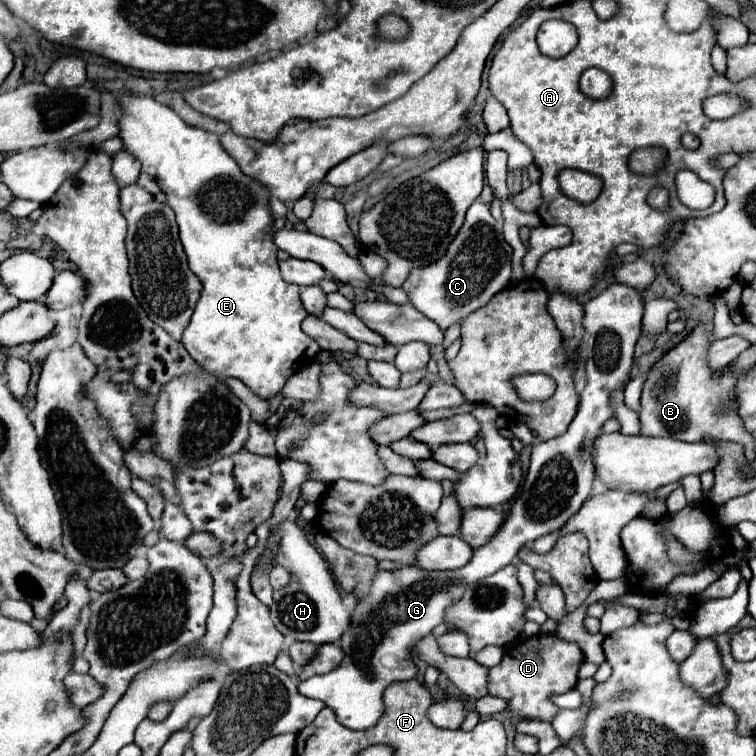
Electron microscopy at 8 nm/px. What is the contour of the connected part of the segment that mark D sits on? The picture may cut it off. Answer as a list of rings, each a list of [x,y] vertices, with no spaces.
[[[537,635],[505,653],[503,661],[489,671],[489,693],[509,703],[509,711],[521,719],[553,721],[557,707],[549,703],[553,691],[565,693],[575,687],[577,671],[583,663],[583,651],[575,643],[567,643],[557,635]]]

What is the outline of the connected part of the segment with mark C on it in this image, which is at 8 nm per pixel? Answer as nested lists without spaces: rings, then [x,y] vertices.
[[[475,201],[467,211],[465,225],[461,227],[457,239],[449,245],[445,257],[429,267],[411,271],[403,289],[417,311],[433,319],[441,331],[447,331],[451,325],[461,323],[469,313],[487,305],[507,287],[511,281],[511,255],[513,249],[503,239],[501,225],[491,215],[489,205]]]

